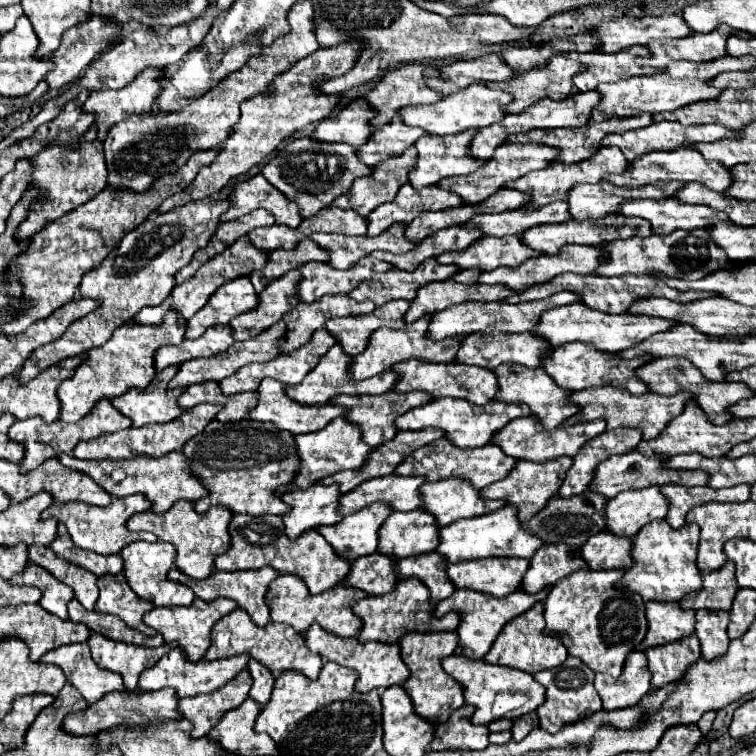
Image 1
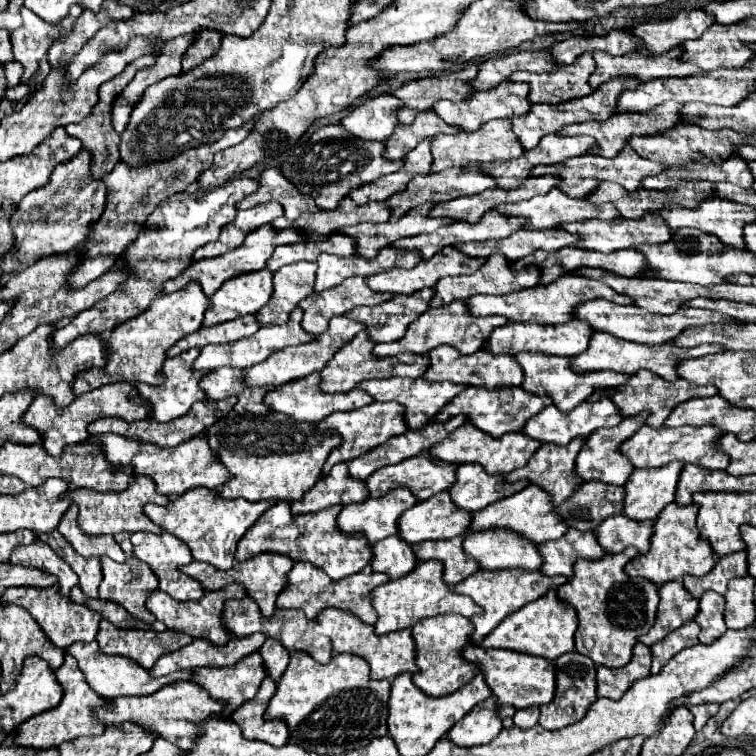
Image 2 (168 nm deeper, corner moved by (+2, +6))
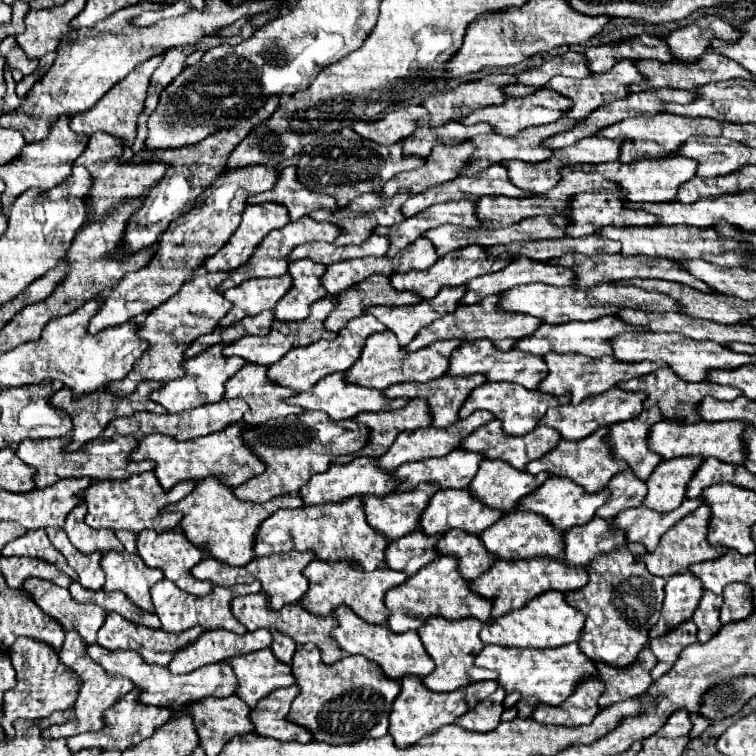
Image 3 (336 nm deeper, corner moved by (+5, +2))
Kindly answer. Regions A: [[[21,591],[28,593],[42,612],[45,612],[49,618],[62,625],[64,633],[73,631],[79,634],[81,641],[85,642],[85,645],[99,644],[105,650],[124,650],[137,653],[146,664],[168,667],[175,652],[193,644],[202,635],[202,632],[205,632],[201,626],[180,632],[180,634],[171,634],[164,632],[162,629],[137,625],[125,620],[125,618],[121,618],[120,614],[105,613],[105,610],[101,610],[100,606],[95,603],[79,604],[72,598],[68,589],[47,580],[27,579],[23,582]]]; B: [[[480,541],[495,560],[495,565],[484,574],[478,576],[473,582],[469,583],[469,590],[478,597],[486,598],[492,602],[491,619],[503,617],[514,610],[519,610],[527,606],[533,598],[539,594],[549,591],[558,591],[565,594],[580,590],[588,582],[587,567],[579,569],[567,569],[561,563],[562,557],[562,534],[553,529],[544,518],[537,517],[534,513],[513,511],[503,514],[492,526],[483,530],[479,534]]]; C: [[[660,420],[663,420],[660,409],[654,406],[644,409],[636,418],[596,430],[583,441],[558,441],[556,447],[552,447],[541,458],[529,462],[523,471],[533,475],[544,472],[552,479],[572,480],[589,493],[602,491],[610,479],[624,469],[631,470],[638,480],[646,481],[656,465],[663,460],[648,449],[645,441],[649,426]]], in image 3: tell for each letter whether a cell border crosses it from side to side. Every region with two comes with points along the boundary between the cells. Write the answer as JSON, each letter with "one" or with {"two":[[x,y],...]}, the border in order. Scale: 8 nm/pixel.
{"A":{"two":[[107,613],[97,630],[97,643]]},"B":{"two":[[495,560],[556,558],[560,561]]},"C":{"two":[[607,427],[603,442],[612,456],[616,460],[622,461],[627,468]]}}

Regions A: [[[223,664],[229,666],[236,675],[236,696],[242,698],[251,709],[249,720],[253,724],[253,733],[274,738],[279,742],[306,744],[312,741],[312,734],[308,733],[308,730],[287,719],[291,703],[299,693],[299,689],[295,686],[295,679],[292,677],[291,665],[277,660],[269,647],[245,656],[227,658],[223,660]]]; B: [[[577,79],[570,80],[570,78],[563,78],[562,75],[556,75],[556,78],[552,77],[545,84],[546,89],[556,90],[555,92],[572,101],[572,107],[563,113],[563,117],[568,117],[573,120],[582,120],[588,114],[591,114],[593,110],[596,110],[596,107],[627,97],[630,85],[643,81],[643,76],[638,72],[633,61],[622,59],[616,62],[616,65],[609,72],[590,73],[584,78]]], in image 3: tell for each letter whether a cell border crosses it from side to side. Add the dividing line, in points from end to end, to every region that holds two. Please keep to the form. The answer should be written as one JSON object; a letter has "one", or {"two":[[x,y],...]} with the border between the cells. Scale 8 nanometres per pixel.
{"A":{"two":[[294,685],[277,687],[264,695],[251,709]]},"B":"one"}

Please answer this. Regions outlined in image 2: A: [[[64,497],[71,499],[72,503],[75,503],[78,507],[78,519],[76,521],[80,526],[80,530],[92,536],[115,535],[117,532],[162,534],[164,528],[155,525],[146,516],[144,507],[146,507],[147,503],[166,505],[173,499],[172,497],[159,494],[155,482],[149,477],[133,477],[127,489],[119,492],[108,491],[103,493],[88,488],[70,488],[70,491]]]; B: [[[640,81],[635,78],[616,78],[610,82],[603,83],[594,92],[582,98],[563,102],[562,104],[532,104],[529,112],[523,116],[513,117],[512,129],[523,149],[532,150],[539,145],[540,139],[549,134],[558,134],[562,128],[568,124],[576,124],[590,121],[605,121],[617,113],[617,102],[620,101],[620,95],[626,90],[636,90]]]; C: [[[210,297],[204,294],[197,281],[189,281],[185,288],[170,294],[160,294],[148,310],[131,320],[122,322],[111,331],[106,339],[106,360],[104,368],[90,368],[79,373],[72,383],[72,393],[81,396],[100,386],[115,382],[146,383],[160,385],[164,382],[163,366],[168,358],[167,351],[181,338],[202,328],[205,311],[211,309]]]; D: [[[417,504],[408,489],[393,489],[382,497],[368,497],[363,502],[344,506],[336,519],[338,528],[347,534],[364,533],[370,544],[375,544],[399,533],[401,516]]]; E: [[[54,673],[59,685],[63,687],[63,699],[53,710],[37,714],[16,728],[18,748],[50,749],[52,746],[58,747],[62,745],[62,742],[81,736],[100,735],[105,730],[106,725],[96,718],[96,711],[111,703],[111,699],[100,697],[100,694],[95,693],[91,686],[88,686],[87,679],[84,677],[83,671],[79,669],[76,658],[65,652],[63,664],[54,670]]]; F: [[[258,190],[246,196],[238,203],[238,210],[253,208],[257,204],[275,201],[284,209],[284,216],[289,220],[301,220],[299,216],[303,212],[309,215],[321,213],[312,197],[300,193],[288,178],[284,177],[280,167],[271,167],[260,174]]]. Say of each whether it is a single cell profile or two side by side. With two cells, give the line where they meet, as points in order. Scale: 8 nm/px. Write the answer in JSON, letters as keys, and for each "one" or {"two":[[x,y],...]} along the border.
{"A":"one","B":"one","C":"one","D":"one","E":"one","F":"one"}

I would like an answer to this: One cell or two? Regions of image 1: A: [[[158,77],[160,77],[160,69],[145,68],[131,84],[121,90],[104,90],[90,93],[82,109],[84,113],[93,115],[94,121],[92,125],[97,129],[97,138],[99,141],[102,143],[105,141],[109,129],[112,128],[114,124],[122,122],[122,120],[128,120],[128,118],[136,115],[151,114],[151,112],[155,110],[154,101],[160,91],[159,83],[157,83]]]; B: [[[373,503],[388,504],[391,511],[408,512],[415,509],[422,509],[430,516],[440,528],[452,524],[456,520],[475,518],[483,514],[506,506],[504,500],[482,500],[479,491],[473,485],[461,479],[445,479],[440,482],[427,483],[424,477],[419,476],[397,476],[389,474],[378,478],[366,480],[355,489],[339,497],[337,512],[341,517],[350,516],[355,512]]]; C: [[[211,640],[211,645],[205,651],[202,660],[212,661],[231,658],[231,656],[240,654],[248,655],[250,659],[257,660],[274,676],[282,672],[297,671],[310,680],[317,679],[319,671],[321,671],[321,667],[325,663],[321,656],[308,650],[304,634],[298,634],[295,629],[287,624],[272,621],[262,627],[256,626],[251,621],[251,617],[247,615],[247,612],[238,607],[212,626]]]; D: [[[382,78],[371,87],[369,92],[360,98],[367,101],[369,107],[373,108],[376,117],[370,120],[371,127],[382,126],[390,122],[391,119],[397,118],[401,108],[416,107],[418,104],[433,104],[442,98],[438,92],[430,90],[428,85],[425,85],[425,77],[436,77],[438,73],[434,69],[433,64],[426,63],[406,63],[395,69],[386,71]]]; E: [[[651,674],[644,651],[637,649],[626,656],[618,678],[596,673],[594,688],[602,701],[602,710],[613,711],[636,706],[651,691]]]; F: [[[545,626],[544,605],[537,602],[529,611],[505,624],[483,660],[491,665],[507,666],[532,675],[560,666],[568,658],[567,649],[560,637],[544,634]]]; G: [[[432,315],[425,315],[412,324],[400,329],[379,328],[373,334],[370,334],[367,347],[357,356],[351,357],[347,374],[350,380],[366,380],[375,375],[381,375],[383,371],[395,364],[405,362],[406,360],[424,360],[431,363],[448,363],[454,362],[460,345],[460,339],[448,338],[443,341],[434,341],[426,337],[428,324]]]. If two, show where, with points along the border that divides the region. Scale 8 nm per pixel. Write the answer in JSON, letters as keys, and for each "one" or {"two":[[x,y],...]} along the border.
{"A":"one","B":{"two":[[426,481],[419,488],[419,499],[422,508]]},"C":"one","D":"one","E":"one","F":"one","G":"one"}

